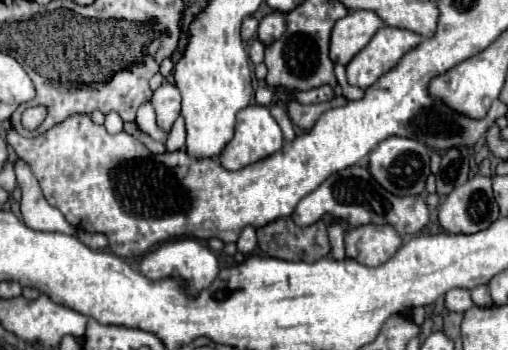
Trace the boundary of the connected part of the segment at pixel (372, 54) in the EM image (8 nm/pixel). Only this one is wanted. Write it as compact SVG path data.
M382 26L374 38L368 42L352 62L346 66L346 78L350 86L368 88L372 86L380 76L390 72L400 58L414 50L422 42L422 36L410 30Z

